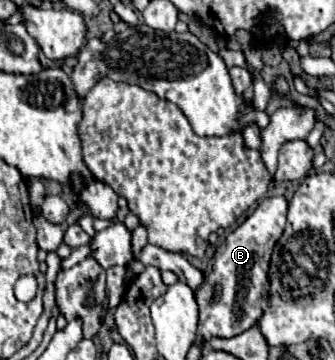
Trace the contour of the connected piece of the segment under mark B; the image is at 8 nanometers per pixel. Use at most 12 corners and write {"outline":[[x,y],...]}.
{"outline":[[284,196],[216,246],[196,342],[236,336],[266,310],[266,268],[286,226]]}

